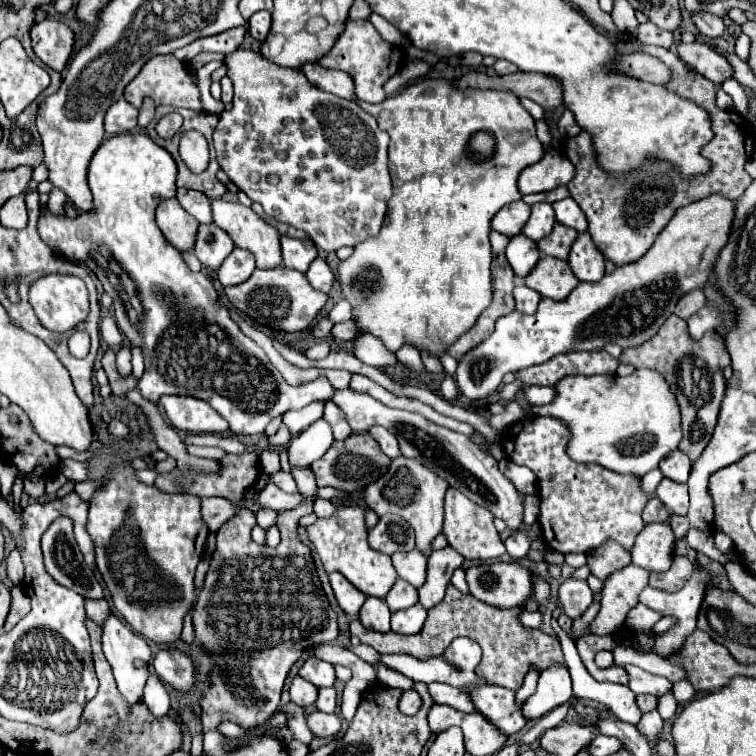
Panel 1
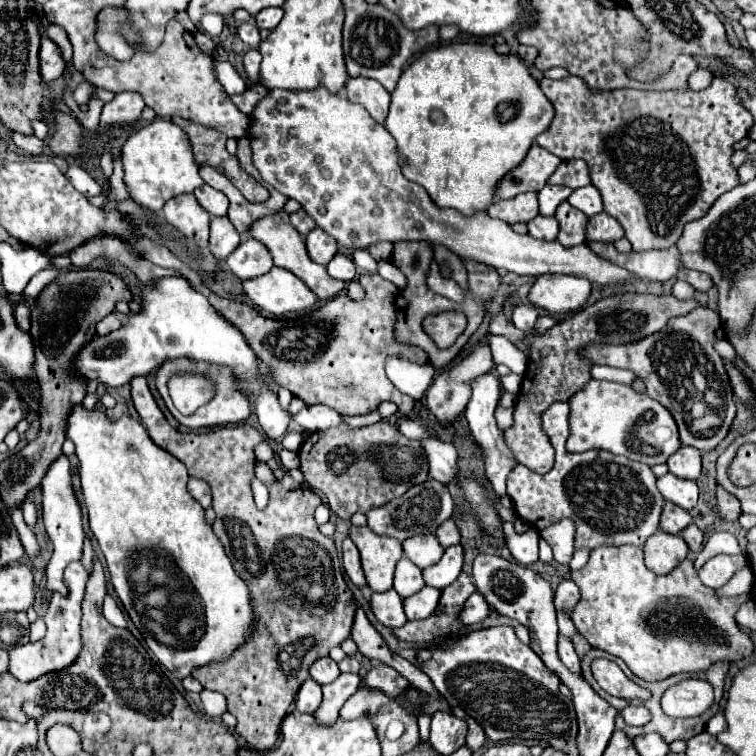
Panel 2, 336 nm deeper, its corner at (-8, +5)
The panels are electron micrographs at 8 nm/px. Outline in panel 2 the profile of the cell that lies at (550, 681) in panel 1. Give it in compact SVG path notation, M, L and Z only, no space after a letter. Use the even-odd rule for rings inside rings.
M557 613L557 621L559 621L559 633L565 635L567 639L573 639L573 635L577 633L577 629L575 629L571 617L565 615L565 613Z

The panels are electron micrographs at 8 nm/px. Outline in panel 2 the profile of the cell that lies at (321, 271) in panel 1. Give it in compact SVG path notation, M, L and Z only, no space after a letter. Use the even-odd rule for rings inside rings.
M337 253L327 265L327 273L339 281L351 281L355 279L355 263L349 257Z

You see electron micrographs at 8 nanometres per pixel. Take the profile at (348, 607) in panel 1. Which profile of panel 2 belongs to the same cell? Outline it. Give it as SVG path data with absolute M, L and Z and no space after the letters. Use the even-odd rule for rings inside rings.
M349 537L343 541L343 569L349 575L349 579L353 581L353 585L357 585L357 587L367 585L367 581L363 577L361 563L359 563L359 551L357 551L355 543Z

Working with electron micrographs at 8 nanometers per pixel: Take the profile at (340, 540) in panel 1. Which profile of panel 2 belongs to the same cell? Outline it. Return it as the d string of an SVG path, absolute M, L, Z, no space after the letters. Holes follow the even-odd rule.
M355 525L349 529L349 539L361 553L365 579L371 591L389 591L389 587L393 587L395 565L403 557L403 545L393 537L381 537L369 527Z

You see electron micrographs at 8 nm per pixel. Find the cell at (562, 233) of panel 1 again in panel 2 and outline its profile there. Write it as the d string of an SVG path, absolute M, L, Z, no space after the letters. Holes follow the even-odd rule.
M567 201L561 203L557 207L557 215L555 219L559 221L559 237L557 241L565 247L573 247L573 245L581 245L585 243L585 225L587 225L587 217L573 209Z

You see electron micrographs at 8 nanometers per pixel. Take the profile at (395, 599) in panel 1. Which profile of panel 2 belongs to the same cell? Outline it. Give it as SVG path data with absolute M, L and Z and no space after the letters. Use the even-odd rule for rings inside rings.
M403 557L397 563L397 569L395 569L395 585L393 585L393 589L405 599L409 595L415 595L423 587L425 587L425 581L423 581L421 569L417 565L413 565L407 557Z

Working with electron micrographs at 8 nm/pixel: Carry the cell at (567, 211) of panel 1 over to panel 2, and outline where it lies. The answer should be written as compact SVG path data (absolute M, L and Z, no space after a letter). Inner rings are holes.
M587 185L587 187L579 187L577 191L573 191L567 199L575 209L583 211L587 217L591 215L597 215L603 211L603 201L601 201L601 195L599 191L593 187L593 185ZM593 211L593 213L589 213Z

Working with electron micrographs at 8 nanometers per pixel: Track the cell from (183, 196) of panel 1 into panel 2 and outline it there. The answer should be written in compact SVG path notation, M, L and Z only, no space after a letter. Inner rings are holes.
M201 185L201 187L197 187L197 189L193 191L193 195L197 197L199 205L201 205L205 211L209 211L213 217L223 217L223 215L227 215L227 205L229 205L229 201L227 201L227 197L225 197L221 191L215 191L215 189L209 187L209 185Z

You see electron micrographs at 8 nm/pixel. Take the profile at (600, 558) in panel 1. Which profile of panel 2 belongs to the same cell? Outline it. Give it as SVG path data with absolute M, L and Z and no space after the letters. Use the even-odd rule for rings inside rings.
M601 545L601 547L597 547L597 549L591 551L587 565L583 569L579 569L579 571L571 571L571 575L573 575L573 583L577 583L577 587L581 589L581 599L579 599L577 607L573 609L573 613L571 613L571 619L573 619L575 627L577 627L577 631L591 643L591 647L597 647L597 649L603 649L605 653L611 653L615 657L621 657L625 661L625 665L637 677L641 677L645 681L661 681L661 679L667 679L667 677L677 675L677 673L697 673L697 671L709 669L717 661L735 663L735 661L741 661L741 659L747 659L747 657L753 655L755 645L753 645L751 637L747 633L743 633L739 629L739 625L735 623L735 619L733 619L739 603L747 601L747 595L743 595L739 599L715 599L713 591L699 581L697 571L693 569L693 561L689 561L689 559L685 559L683 563L679 563L679 567L673 569L671 573L657 575L657 573L653 573L653 571L649 571L645 567L645 563L643 563L643 549L641 547L635 547L635 545Z

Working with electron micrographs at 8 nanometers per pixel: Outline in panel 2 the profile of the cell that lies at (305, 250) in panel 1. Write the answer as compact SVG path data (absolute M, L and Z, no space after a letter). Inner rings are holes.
M313 229L307 237L305 237L305 245L307 245L307 253L309 257L319 263L319 265L327 265L333 255L337 253L337 241L333 237L329 237L323 229Z

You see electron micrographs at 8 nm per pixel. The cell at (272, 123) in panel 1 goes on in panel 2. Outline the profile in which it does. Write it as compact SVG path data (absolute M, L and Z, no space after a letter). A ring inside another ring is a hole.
M325 87L313 91L289 91L289 89L271 89L249 115L249 139L253 151L253 165L259 171L261 179L273 185L279 193L301 203L303 211L313 217L317 227L329 233L339 245L349 249L369 249L379 241L431 241L441 243L451 249L461 259L471 259L485 263L495 269L513 271L517 275L539 277L545 273L563 273L585 277L603 287L629 281L625 269L597 257L589 245L581 243L565 249L559 241L537 241L529 235L517 235L507 223L489 217L487 213L475 213L471 217L461 215L459 211L439 209L433 205L427 191L407 181L399 169L393 137L389 131L373 121L373 117L357 103L343 99Z

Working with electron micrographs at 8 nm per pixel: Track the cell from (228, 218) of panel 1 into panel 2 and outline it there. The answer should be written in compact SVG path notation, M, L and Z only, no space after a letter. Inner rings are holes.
M273 213L273 215L265 215L265 217L257 219L257 221L249 227L247 235L253 237L253 239L257 239L257 241L261 241L261 243L269 249L269 253L271 253L271 257L273 257L273 263L275 263L277 267L283 267L283 269L295 273L319 299L329 301L329 299L337 297L337 295L345 289L345 283L343 283L343 281L331 279L331 277L327 275L327 269L325 269L325 267L321 267L321 265L317 265L317 263L313 263L313 261L309 259L307 249L305 249L305 239L293 229L293 225L291 225L281 213Z

